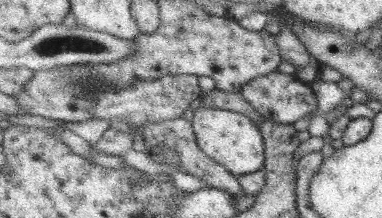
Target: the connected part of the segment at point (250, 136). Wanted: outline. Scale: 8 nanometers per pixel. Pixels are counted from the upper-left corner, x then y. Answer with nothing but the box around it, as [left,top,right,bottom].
[193,106,266,175]

